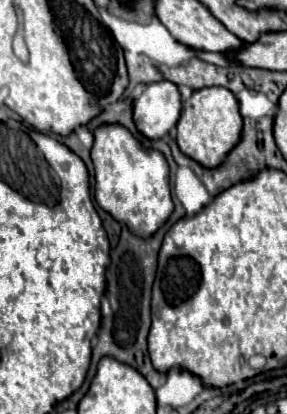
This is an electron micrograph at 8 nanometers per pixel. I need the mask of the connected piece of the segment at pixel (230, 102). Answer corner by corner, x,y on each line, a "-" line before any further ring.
204,87
196,89
190,99
184,103
184,111
176,125
178,129
178,147
184,155
192,157
204,167
218,167
224,161
224,155
240,139
242,117
238,113
238,101
232,91
226,87

